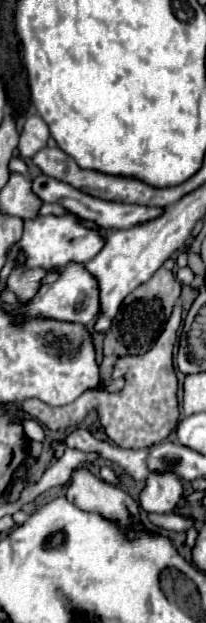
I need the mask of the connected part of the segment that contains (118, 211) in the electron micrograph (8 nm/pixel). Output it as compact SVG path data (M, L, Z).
M37 176L33 180L33 192L43 200L43 202L57 202L61 204L63 208L71 210L75 216L79 218L85 218L85 220L93 220L97 222L99 226L107 228L107 230L121 230L121 228L131 228L135 224L141 224L141 222L147 222L147 220L153 220L161 214L161 208L147 208L147 206L139 206L139 204L119 204L119 202L105 202L105 200L99 200L99 198L93 198L85 192L79 192L77 188L65 184L65 182L59 182L55 178L49 178L49 176Z

